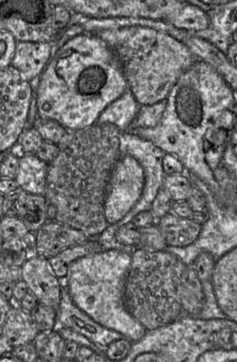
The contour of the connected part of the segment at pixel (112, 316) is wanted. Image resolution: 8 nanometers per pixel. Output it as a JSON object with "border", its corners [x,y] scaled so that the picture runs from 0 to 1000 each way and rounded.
{"border":[[[447,691],[316,718],[274,765],[295,818],[329,851],[435,903],[502,917],[523,934],[574,945],[616,923],[620,909],[527,845],[527,782],[549,732],[544,702],[502,691]]]}

